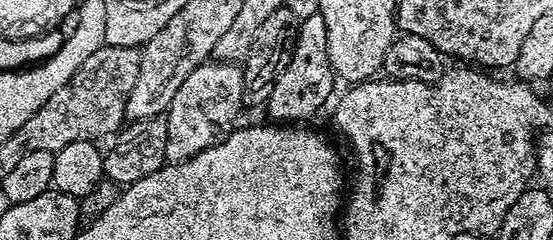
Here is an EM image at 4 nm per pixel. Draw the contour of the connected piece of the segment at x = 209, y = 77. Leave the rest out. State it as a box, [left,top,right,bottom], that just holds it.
[165,62,243,162]

